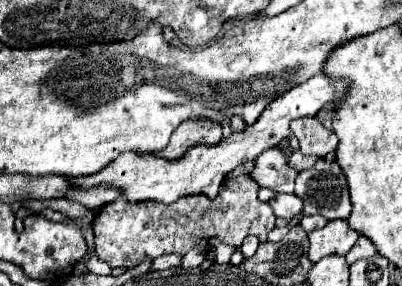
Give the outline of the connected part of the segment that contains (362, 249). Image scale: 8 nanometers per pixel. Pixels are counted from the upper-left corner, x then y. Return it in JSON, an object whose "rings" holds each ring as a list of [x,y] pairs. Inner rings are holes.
{"rings":[[[361,235],[345,259],[347,259],[349,263],[353,263],[353,261],[357,261],[357,259],[365,259],[365,257],[371,257],[371,255],[375,255],[375,253],[377,253],[375,245],[373,245],[365,235]]]}

